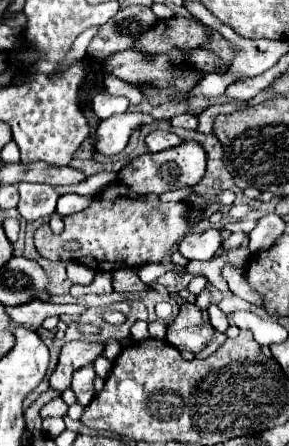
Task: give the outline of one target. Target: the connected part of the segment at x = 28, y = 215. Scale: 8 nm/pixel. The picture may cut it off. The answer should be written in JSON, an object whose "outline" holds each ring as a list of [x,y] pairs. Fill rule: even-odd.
{"outline":[[[20,183],[20,203],[18,211],[26,221],[36,221],[42,217],[50,217],[56,211],[56,201],[60,193],[54,185],[48,183]]]}

